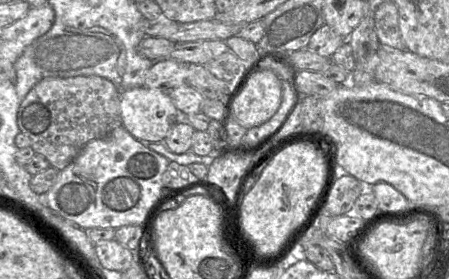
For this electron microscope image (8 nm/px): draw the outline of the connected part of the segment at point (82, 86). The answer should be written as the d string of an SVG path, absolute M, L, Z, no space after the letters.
M76 76L69 78L45 78L38 82L22 101L17 124L31 141L36 154L44 156L50 166L62 170L80 153L83 147L94 139L106 136L114 128L122 126L120 117L120 90L110 80L100 76Z

